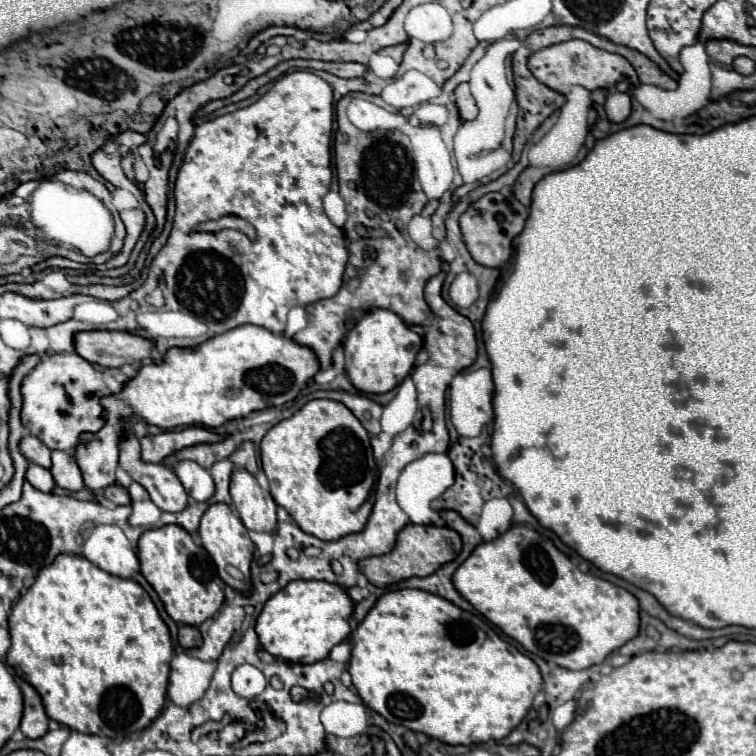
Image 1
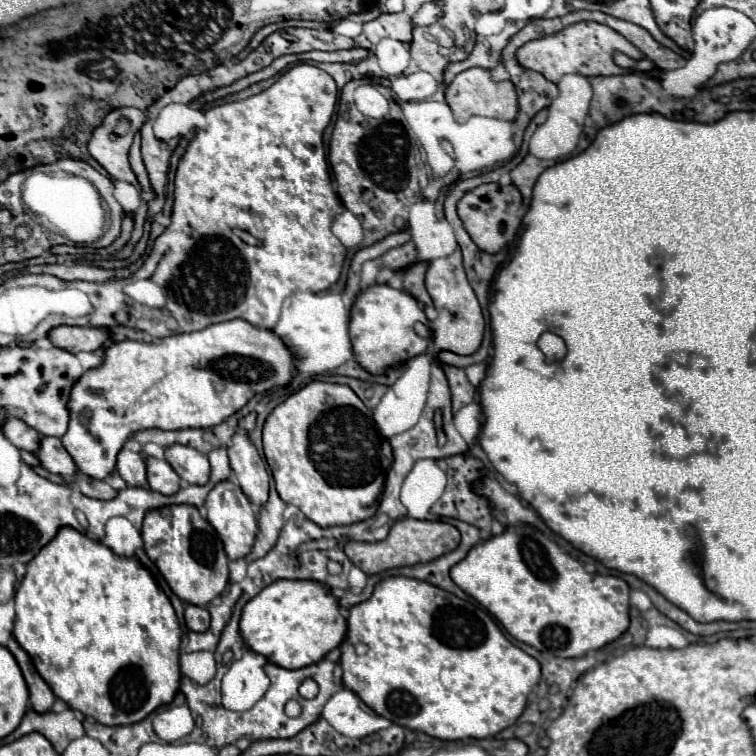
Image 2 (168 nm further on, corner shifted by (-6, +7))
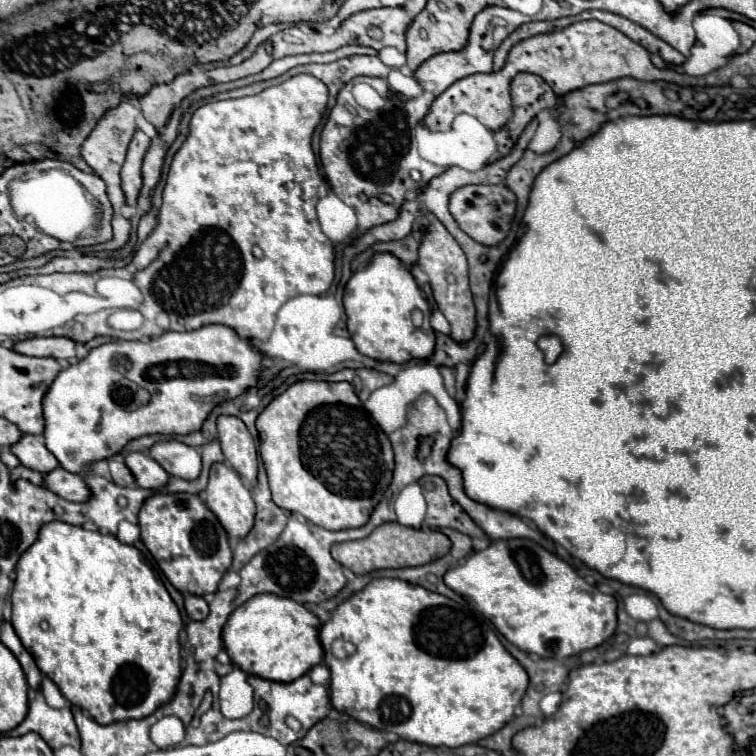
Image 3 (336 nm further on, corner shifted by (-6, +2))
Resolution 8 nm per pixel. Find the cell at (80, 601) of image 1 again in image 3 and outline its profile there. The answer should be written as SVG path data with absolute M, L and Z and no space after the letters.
M52 521L40 529L38 541L20 557L20 561L16 565L16 575L18 577L14 581L14 589L12 589L12 597L10 597L12 599L12 621L10 623L16 631L16 635L20 637L22 645L34 657L38 669L58 685L62 695L72 705L88 711L88 715L96 723L110 725L116 721L144 719L172 699L172 695L176 693L176 683L180 681L180 673L182 673L182 665L180 665L182 657L180 657L180 641L178 641L180 631L182 631L182 617L180 617L176 603L168 595L164 583L146 565L144 555L134 545L124 545L114 535L102 535L98 531L88 531L88 529L74 527L74 525L68 525L62 521Z

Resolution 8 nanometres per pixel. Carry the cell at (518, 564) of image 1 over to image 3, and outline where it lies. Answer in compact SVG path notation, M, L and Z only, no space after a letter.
M530 539L492 541L486 549L474 551L460 565L452 567L444 575L444 583L452 591L462 595L484 617L488 617L512 645L526 653L536 653L540 657L566 659L586 649L594 649L608 641L618 625L618 603L614 595L600 593L596 585L588 585L566 561L562 561L560 557L556 557L554 553L546 551L542 545Z

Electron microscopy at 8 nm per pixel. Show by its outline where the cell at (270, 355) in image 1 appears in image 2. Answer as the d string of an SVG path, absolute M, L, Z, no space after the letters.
M228 320L210 324L198 332L172 334L156 342L122 340L112 342L100 366L86 370L70 388L68 412L70 422L66 434L60 438L66 452L74 458L80 472L90 478L106 478L116 466L116 454L124 442L138 430L160 428L160 430L184 430L184 428L210 428L228 414L240 410L254 394L266 392L272 386L284 386L292 378L292 352L272 334L270 330L256 328L246 320Z

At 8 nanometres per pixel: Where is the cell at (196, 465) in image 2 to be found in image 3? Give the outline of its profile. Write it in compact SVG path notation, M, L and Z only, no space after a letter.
M164 441L164 443L152 445L150 457L156 459L168 475L180 477L186 481L198 479L202 471L200 453L194 447L188 447L180 441Z

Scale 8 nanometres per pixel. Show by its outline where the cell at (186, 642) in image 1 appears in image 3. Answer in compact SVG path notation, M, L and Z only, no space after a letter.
M186 595L184 601L186 613L192 621L204 621L208 617L208 603L204 597L196 597L196 595Z

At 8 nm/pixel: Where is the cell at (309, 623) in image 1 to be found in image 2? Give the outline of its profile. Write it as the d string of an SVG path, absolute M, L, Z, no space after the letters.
M276 580L242 608L240 636L252 652L262 654L268 662L296 670L316 664L336 648L344 640L344 622L338 612L338 600L318 582Z

